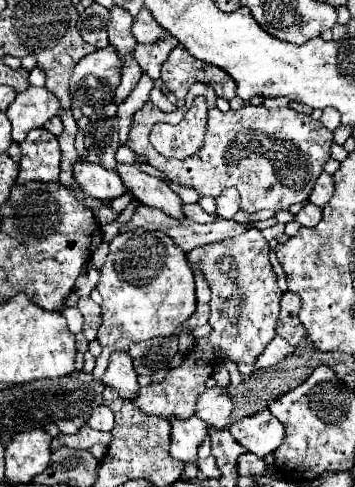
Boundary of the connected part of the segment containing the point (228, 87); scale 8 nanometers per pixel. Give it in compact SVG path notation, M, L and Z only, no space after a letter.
M181 44L171 50L161 70L161 80L177 98L185 98L187 88L193 82L209 82L215 88L217 96L223 96L227 100L235 98L233 78L229 78L229 74L223 70L217 70L217 66L209 66L207 62L193 58Z

